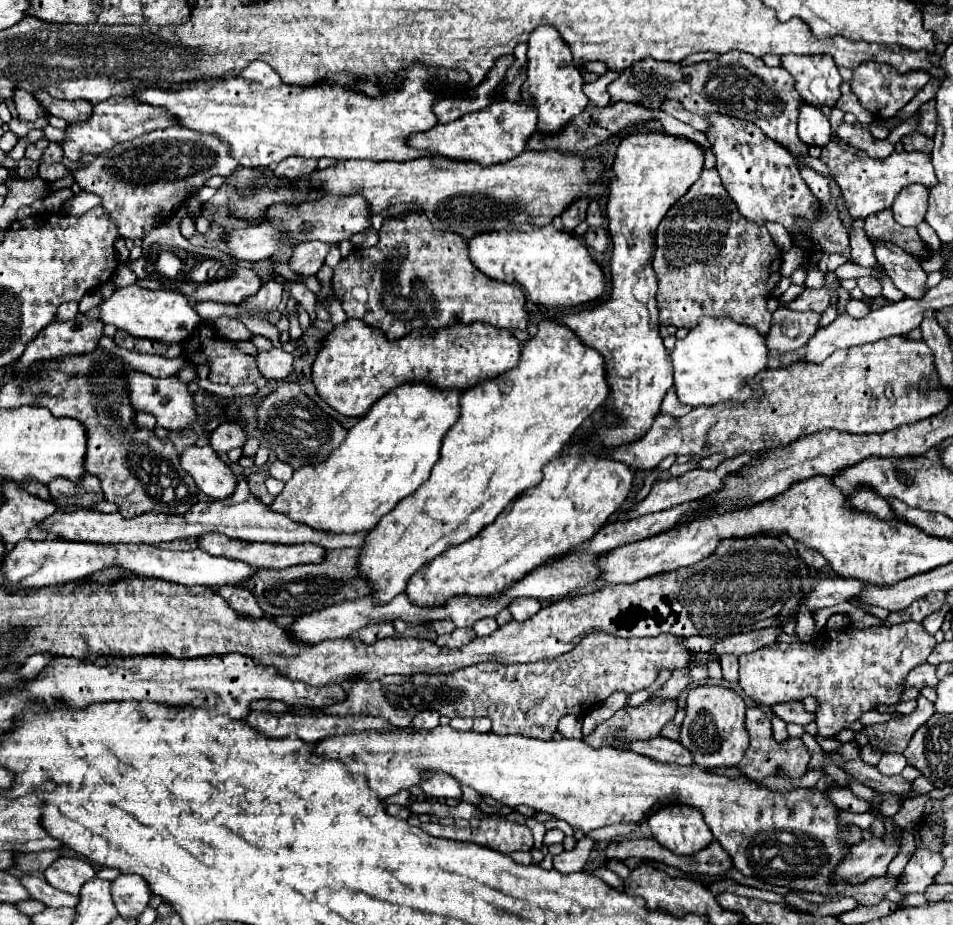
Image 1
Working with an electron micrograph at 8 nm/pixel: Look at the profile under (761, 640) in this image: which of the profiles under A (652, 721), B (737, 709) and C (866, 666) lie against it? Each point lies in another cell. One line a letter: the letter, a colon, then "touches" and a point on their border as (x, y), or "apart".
A: apart
B: apart
C: touches (757, 650)

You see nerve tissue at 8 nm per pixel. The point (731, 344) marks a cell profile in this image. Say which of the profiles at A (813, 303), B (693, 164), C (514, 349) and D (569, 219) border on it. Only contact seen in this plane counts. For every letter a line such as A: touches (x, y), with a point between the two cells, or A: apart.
A: apart
B: touches (671, 368)
C: apart
D: apart

